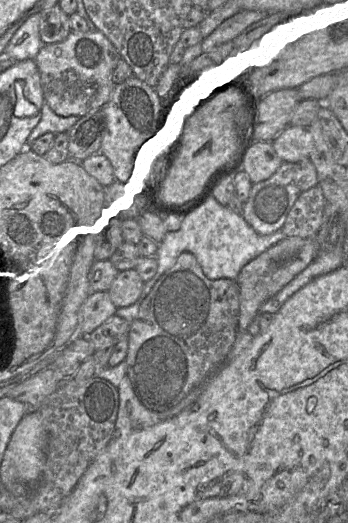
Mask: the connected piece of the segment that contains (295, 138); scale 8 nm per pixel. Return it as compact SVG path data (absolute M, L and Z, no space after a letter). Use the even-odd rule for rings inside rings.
M288 125L275 137L272 146L283 162L295 163L309 158L313 138L307 127Z

